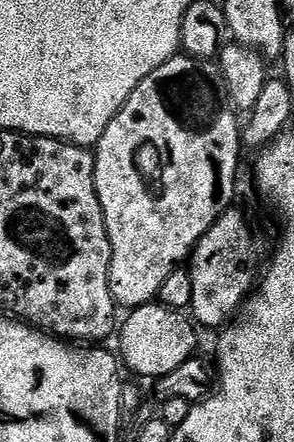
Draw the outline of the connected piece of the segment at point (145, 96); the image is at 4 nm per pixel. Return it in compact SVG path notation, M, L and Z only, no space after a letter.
M178 55L167 59L127 99L127 103L111 119L107 131L97 140L95 146L95 191L99 195L99 203L103 207L103 215L107 223L107 235L111 243L111 267L109 268L109 286L114 302L118 306L126 305L126 310L132 311L140 305L148 305L157 297L159 287L171 275L173 269L178 268L192 254L194 245L208 229L215 224L234 204L233 196L237 193L237 168L241 165L241 149L243 150L243 129L237 126L238 114L229 100L229 91L225 83L225 75L221 72L220 64L216 60L203 57Z

